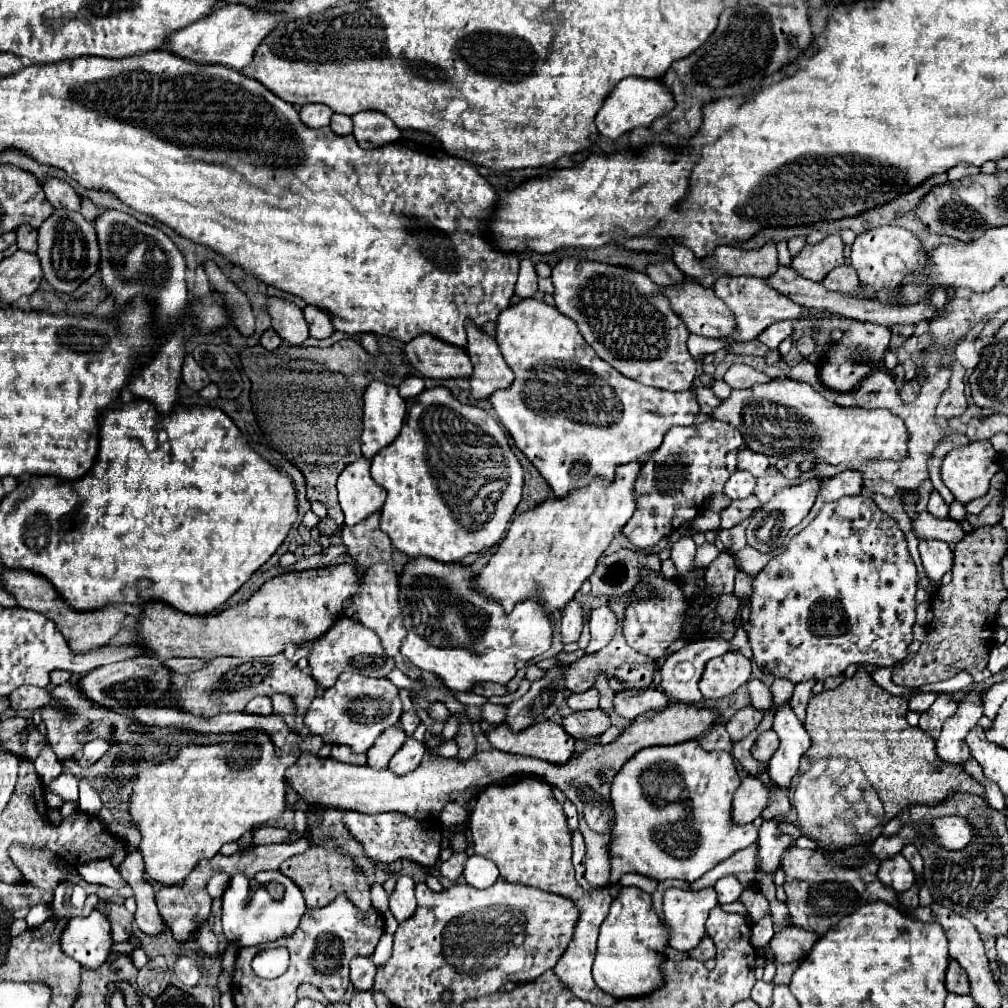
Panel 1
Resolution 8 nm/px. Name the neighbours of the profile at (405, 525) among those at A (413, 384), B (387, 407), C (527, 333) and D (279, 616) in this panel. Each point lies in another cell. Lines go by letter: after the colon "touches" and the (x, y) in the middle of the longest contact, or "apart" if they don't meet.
A: touches (417, 396)
B: touches (397, 436)
C: touches (500, 423)
D: apart

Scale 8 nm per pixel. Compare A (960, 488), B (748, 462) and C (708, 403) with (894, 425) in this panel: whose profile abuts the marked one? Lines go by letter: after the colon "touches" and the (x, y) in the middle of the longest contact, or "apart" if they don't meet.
A: apart
B: touches (755, 451)
C: touches (716, 407)

